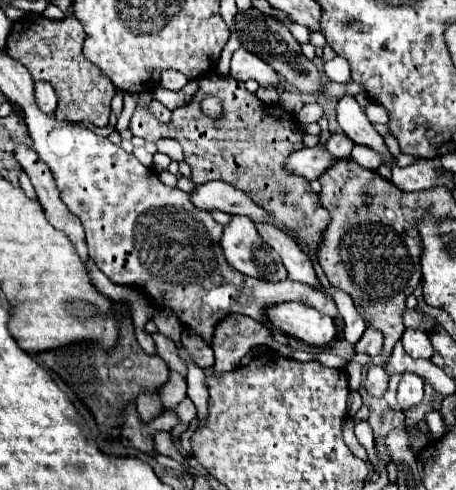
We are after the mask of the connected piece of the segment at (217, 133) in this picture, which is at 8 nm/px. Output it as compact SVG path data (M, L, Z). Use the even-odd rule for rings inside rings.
M207 74L199 78L199 90L193 100L171 112L167 124L157 122L147 106L151 94L141 94L141 102L131 118L129 130L133 136L139 136L147 142L159 138L173 138L181 144L185 162L191 166L193 184L205 184L211 180L227 182L257 202L263 210L273 214L281 222L291 238L301 238L307 244L307 256L311 262L317 260L317 250L323 242L323 232L329 226L329 212L321 206L319 196L311 190L309 182L297 174L285 170L285 158L291 152L303 148L305 132L295 124L295 116L279 104L265 104L255 94L251 94L243 82L237 82L233 76ZM205 96L219 96L223 100L225 116L223 120L213 120L205 116L199 108L199 102Z

